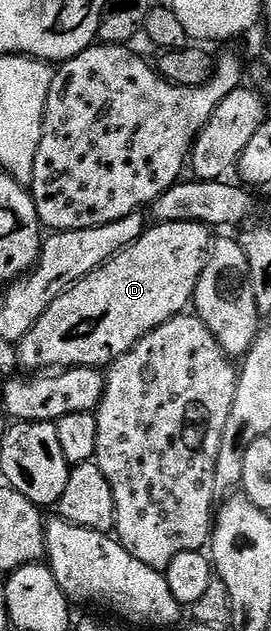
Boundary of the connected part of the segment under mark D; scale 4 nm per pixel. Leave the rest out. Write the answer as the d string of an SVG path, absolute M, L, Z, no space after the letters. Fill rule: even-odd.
M177 221L176 223L154 223L147 228L146 232L140 235L140 239L136 239L136 243L132 243L124 251L120 251L111 257L110 260L98 268L93 269L83 281L77 281L69 289L65 289L48 307L48 311L44 311L44 315L40 315L40 319L31 327L22 340L17 342L18 361L26 369L38 369L34 371L63 371L73 369L75 366L83 365L89 369L95 367L109 367L113 361L119 361L121 357L128 351L132 351L132 347L136 347L136 343L140 339L144 339L144 335L148 335L156 327L160 327L164 323L168 323L168 319L185 314L191 308L194 292L196 291L196 283L200 279L200 275L206 266L206 255L210 251L212 244L211 230L207 226L202 225L199 221Z

